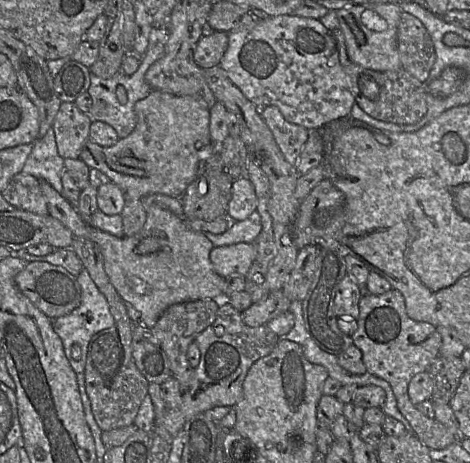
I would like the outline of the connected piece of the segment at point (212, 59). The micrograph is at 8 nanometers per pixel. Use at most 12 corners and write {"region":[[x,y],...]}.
{"region":[[209,31],[193,59],[201,68],[220,65],[229,34]]}

